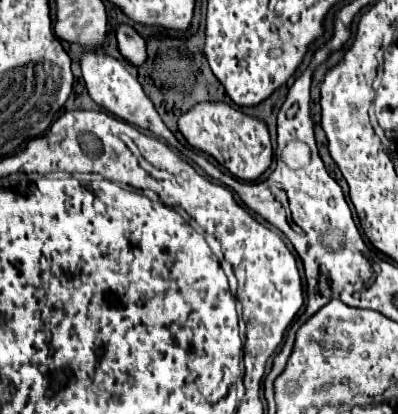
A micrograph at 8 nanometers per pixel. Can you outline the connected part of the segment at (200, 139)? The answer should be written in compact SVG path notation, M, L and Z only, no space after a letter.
M200 103L180 117L178 127L194 149L212 155L222 167L242 181L256 181L272 163L274 151L266 125L226 103Z

